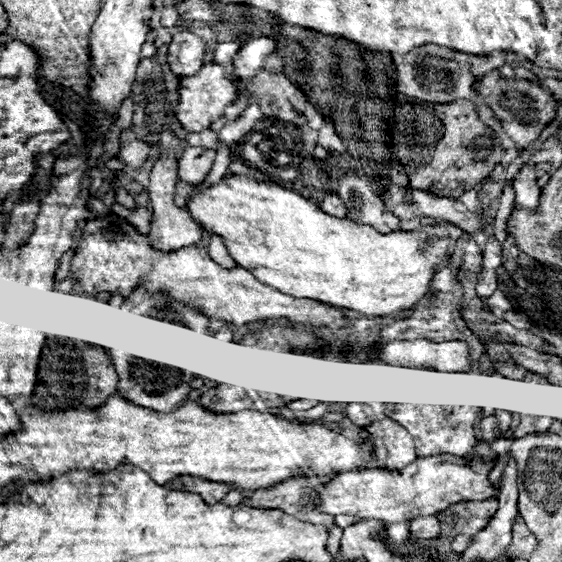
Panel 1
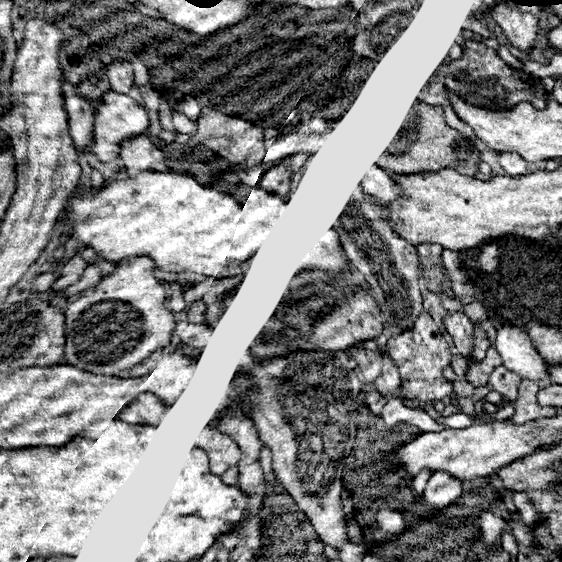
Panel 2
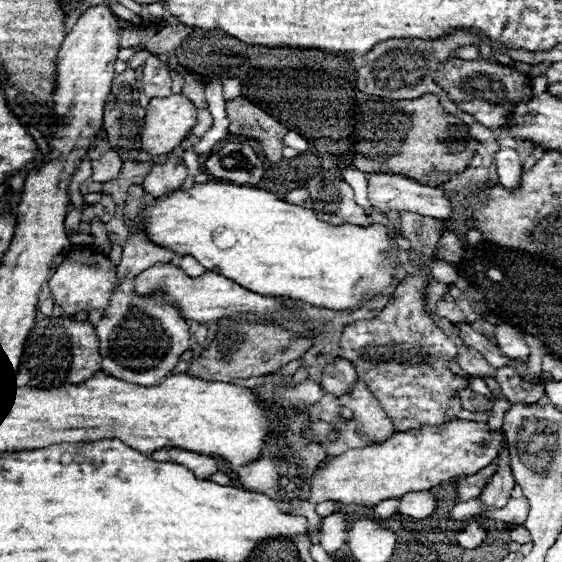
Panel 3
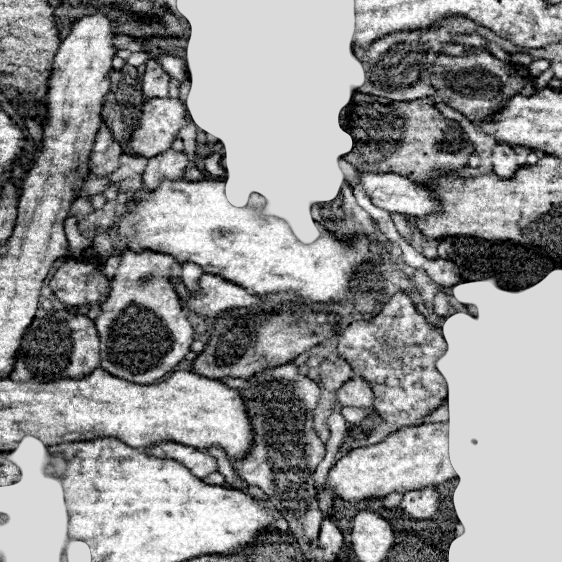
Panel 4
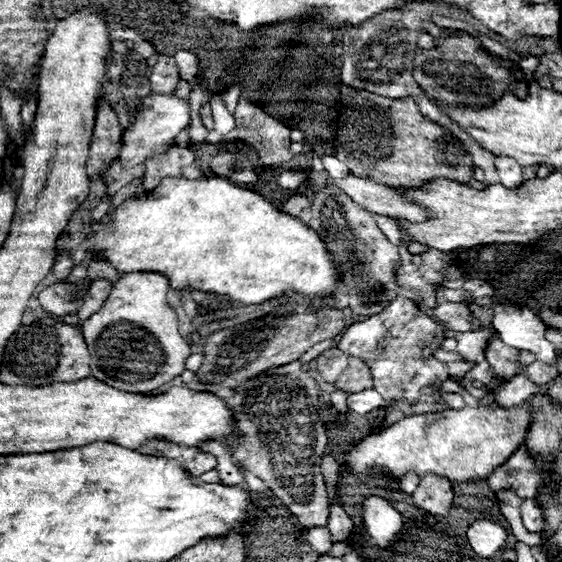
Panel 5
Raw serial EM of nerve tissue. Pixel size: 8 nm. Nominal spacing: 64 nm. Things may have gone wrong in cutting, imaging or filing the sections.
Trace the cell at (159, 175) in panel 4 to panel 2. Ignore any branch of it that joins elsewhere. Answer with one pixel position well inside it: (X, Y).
(139, 155)

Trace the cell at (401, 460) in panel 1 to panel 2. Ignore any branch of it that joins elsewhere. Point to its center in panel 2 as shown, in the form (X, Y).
(389, 380)

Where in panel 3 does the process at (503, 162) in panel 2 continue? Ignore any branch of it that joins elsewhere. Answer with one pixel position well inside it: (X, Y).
(509, 168)

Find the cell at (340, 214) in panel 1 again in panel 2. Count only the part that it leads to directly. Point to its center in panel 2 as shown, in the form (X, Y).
(277, 179)

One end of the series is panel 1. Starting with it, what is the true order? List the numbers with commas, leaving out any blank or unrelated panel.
1, 3, 4, 5, 2

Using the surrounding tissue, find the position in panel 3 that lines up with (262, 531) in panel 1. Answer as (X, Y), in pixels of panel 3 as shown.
(251, 515)

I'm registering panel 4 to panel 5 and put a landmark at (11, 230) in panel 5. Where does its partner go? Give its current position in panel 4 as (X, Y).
(19, 212)

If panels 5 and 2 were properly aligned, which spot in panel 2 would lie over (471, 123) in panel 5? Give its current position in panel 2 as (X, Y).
(489, 129)

